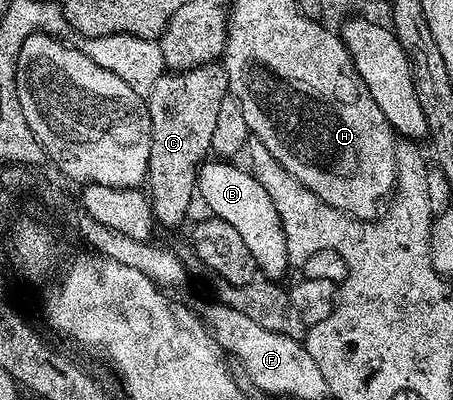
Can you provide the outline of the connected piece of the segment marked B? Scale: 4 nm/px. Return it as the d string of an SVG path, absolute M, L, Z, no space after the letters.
M211 159L206 160L204 164L198 168L197 171L197 183L195 186L196 192L199 194L200 200L201 197L205 200L205 205L210 214L214 217L218 217L219 219L223 219L227 223L231 223L231 227L235 227L235 231L239 231L239 235L243 239L243 243L247 243L247 251L251 251L251 255L255 259L255 263L257 264L257 268L259 270L260 276L265 279L281 279L281 276L284 275L285 272L291 269L289 260L287 259L287 245L286 239L283 235L283 223L279 223L279 211L275 211L275 203L271 203L271 195L267 195L267 191L263 191L263 187L259 187L259 183L254 179L252 172L248 168L242 167L240 169L239 166L233 165L237 163L230 163L225 159Z

